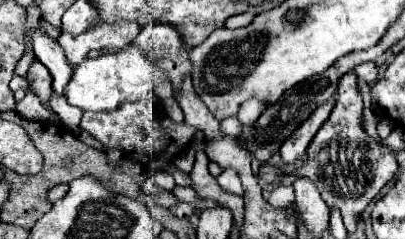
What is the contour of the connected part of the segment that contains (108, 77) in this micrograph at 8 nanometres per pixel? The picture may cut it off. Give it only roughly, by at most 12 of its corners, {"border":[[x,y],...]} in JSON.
{"border":[[136,44],[82,60],[66,100],[116,110],[168,74]]}

